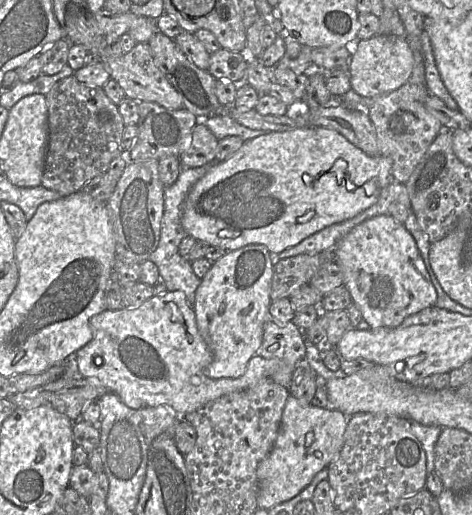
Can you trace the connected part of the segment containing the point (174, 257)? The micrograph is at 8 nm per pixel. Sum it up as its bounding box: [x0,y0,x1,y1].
[148,160,217,307]

